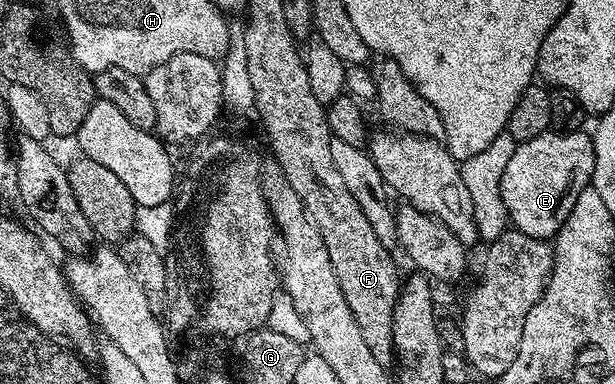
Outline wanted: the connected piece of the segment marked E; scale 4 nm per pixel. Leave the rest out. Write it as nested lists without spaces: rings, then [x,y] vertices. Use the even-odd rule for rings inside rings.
[[[550,131],[530,141],[522,141],[503,171],[501,198],[507,207],[510,226],[535,239],[553,239],[579,191],[590,188],[595,167],[593,138],[585,131]]]

